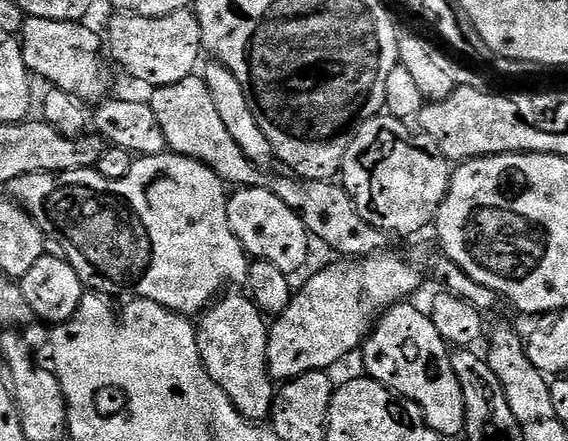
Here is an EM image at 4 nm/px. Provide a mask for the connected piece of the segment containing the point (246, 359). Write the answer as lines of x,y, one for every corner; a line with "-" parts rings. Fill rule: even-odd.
243,292
227,293
213,301
199,318
196,346
210,379
214,379
214,383
226,391
236,410
247,421
264,423
271,418
272,400
276,397
266,359
270,325
251,297

